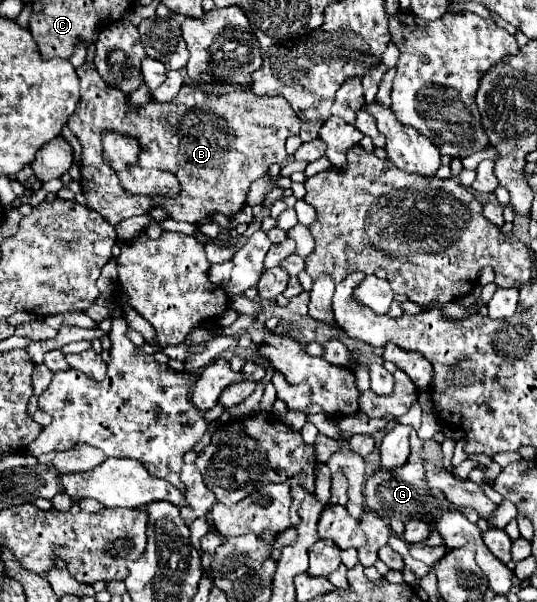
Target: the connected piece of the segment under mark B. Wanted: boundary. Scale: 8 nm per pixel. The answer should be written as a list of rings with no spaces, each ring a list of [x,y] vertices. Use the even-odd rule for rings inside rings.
[[[85,63],[77,69],[77,75],[81,79],[81,99],[67,125],[83,145],[81,187],[87,197],[87,207],[101,213],[111,225],[135,215],[145,215],[155,207],[165,207],[175,221],[195,225],[215,213],[233,217],[245,207],[249,185],[263,177],[265,171],[269,171],[269,165],[281,165],[287,159],[285,139],[299,133],[299,119],[287,99],[257,97],[251,89],[215,95],[215,113],[201,109],[201,103],[207,101],[199,101],[201,89],[205,89],[199,85],[185,85],[179,103],[149,101],[135,111],[127,111],[127,95],[109,87],[101,75],[97,75],[93,65]],[[185,89],[191,93],[187,95]],[[105,131],[133,135],[141,145],[137,165],[173,173],[181,183],[181,195],[177,195],[177,199],[147,199],[147,195],[129,195],[121,187],[113,167],[109,167],[101,155],[101,135],[105,135]]]

